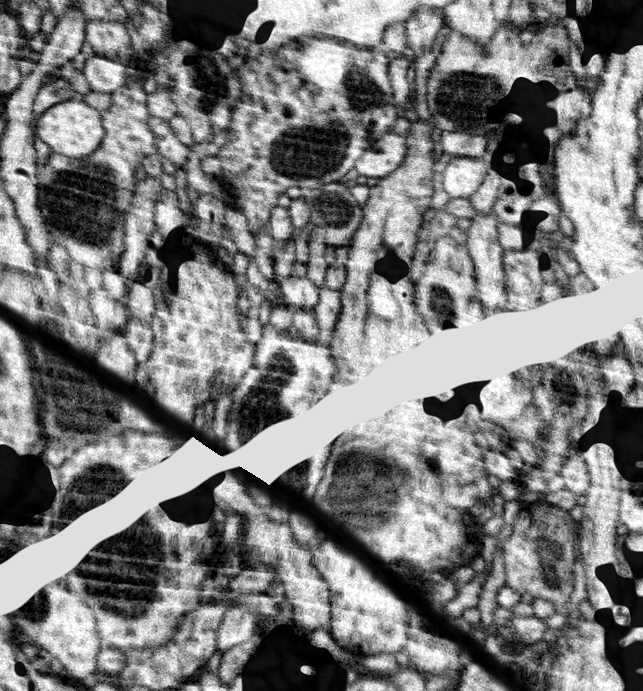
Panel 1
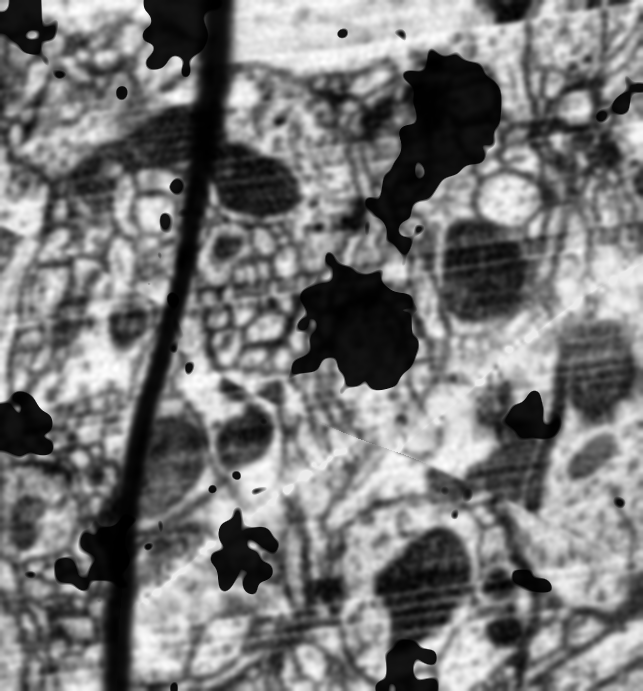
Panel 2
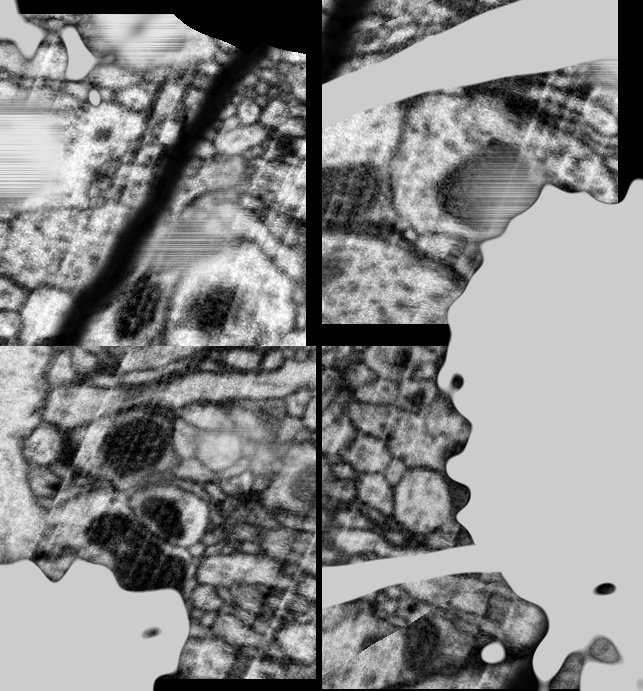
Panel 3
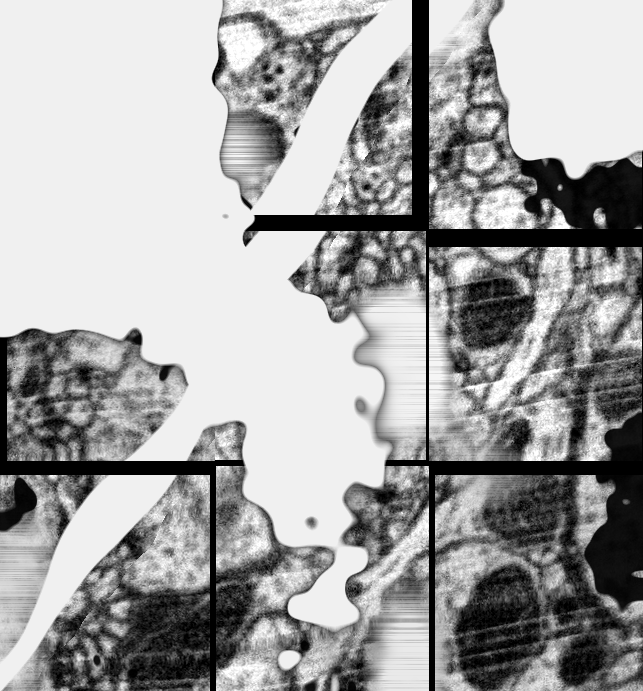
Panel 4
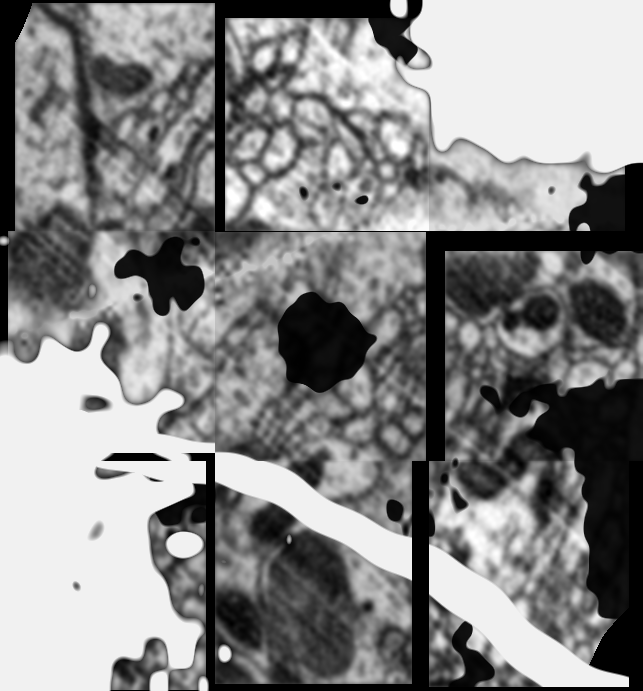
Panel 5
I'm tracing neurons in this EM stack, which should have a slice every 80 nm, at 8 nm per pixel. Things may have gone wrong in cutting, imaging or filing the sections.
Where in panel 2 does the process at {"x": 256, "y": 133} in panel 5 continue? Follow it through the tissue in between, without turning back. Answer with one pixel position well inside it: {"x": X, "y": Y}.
{"x": 524, "y": 158}

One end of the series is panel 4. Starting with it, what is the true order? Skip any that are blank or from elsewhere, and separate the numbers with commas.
4, 1, 2, 3, 5

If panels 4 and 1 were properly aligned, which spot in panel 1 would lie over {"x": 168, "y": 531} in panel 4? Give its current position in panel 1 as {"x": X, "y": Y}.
{"x": 412, "y": 496}

